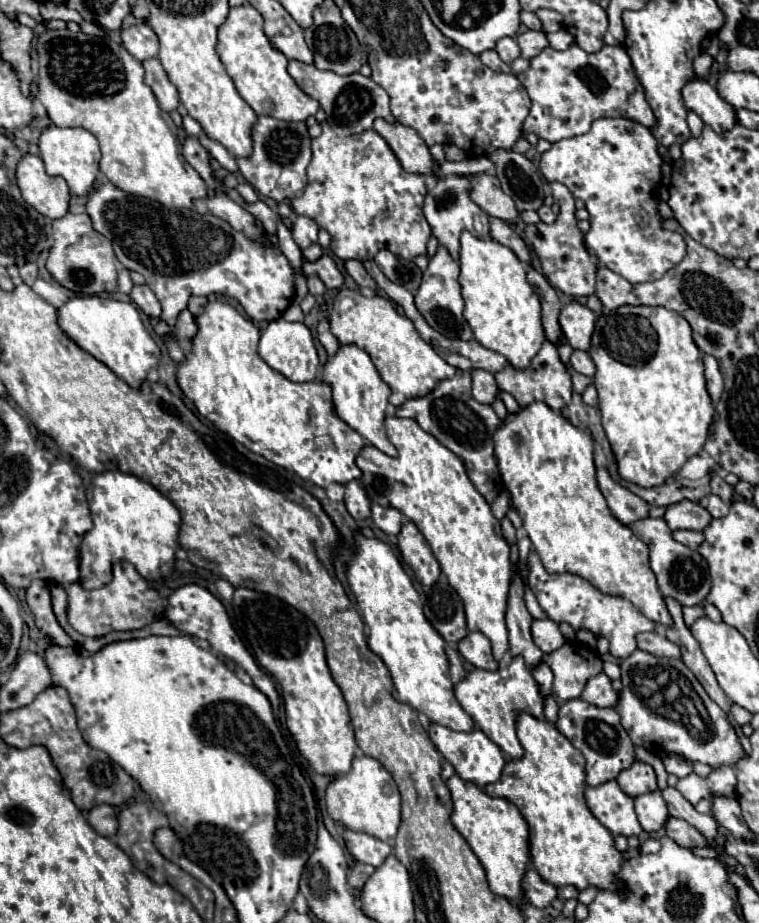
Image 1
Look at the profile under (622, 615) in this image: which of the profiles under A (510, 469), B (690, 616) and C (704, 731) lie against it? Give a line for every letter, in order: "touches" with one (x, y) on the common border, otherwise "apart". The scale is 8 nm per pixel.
A: touches (595, 587)
B: apart
C: touches (629, 654)

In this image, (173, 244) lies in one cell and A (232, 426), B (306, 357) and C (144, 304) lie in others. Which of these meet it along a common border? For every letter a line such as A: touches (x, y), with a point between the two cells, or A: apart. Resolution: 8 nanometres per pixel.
A: touches (248, 316)
B: touches (273, 319)
C: touches (156, 298)

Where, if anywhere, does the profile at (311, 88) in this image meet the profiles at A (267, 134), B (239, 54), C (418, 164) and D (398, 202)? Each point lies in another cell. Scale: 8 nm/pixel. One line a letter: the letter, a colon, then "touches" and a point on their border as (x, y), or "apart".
A: apart
B: touches (301, 87)
C: touches (381, 117)
D: touches (344, 135)

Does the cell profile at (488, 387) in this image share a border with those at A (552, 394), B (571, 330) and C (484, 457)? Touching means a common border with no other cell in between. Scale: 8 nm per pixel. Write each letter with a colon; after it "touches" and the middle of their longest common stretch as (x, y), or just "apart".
A: touches (496, 382)
B: apart
C: touches (473, 395)

